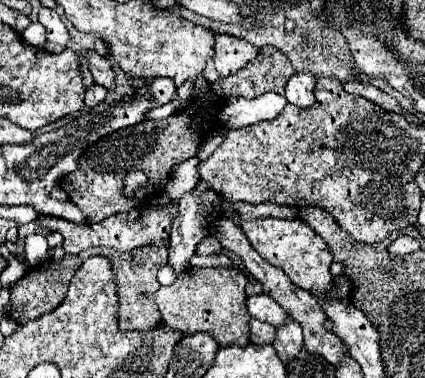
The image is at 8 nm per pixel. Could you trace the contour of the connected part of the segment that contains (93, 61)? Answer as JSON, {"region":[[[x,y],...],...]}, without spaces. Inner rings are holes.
{"region":[[[87,52],[85,58],[89,60],[89,70],[91,70],[93,78],[95,78],[95,84],[99,84],[99,86],[103,86],[107,90],[115,88],[115,72],[113,72],[111,62],[107,58],[99,56],[97,52]]]}

